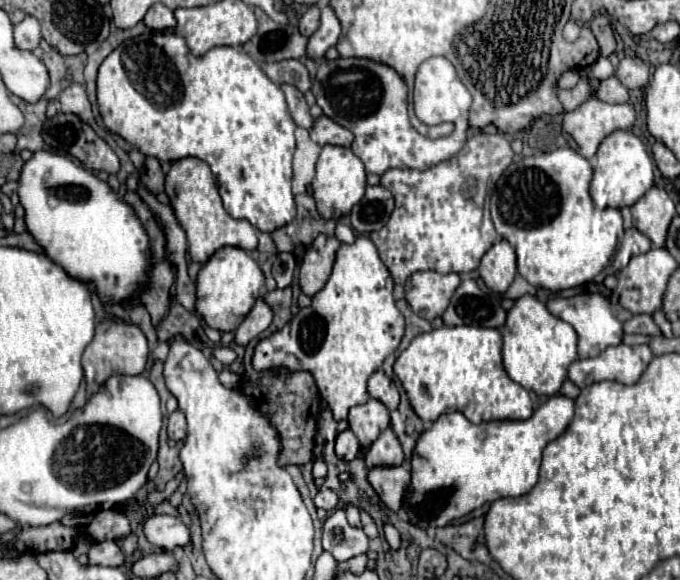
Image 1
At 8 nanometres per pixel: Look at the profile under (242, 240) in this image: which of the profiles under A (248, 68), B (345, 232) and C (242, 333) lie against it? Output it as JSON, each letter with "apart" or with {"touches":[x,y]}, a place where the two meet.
{"A":{"touches":[217,189]},"B":"apart","C":"apart"}

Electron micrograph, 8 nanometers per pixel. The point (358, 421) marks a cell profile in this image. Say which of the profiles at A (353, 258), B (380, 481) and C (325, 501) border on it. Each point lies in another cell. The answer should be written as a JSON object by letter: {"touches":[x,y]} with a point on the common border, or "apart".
{"A":{"touches":[356,405]},"B":"apart","C":"apart"}

